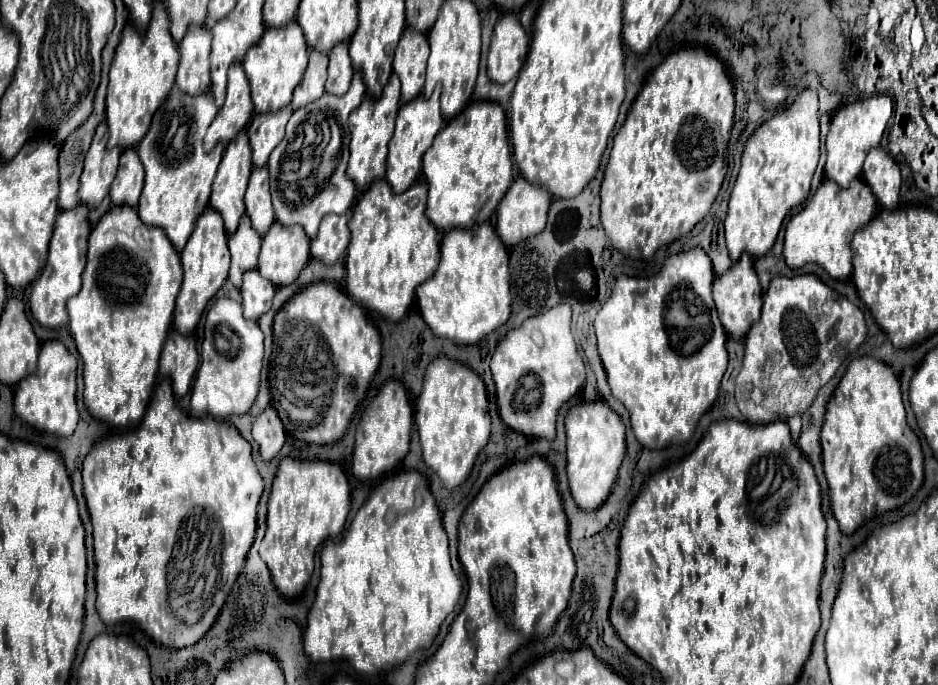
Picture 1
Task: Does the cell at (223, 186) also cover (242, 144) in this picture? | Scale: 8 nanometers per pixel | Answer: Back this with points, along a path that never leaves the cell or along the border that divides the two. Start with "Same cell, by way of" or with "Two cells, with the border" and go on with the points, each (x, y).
Same cell, by way of (228, 185), (234, 165)

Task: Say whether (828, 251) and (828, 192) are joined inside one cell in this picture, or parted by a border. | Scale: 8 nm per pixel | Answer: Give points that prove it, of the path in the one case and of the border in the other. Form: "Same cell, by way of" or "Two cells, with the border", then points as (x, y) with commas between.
Same cell, by way of (824, 241), (816, 207)

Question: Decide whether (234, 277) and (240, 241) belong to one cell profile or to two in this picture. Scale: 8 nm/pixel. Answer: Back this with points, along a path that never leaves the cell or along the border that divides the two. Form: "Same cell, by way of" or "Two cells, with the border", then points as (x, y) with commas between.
Same cell, by way of (237, 259)

